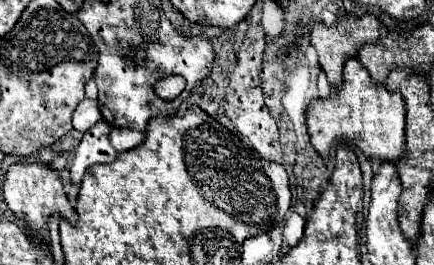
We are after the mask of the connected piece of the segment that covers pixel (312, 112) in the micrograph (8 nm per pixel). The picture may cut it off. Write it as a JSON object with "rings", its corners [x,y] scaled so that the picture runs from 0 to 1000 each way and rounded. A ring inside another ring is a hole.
{"rings":[[[820,215],[797,223],[788,291],[793,291],[793,306],[788,306],[783,336],[774,336],[751,374],[719,381],[705,411],[705,487],[710,487],[724,562],[737,577],[737,592],[756,600],[760,562],[770,547],[797,540],[797,547],[820,547],[825,562],[834,562],[843,592],[871,592],[876,608],[922,600],[931,585],[931,449],[935,449],[935,404],[931,404],[926,358],[889,343],[889,328],[880,313],[857,306],[853,275],[834,253],[834,238]]]}

